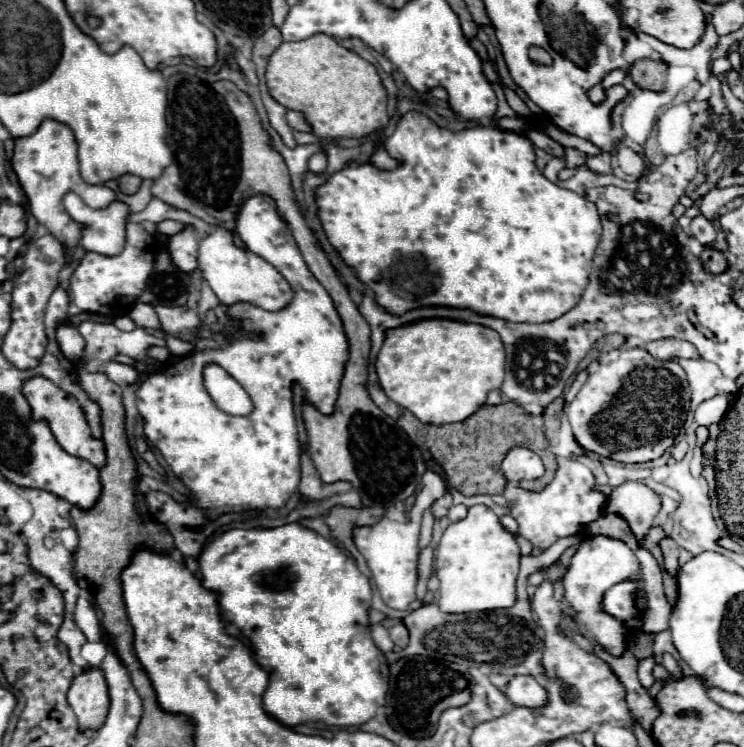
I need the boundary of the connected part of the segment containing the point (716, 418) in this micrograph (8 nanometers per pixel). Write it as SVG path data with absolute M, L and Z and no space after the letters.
M712 397L702 401L696 411L694 411L694 421L698 425L712 425L712 423L720 423L720 419L724 419L724 411L728 411L728 399L726 397Z

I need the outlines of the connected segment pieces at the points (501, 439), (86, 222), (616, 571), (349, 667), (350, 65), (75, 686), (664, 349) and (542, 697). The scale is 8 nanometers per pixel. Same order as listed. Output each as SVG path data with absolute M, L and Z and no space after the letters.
M512 401L500 403L496 407L482 405L472 417L468 417L466 421L460 421L460 423L452 423L452 425L422 425L410 411L404 409L402 417L398 419L398 425L422 449L426 467L430 471L438 469L438 473L442 475L446 485L454 487L456 491L460 491L464 495L502 493L504 475L500 471L500 461L512 447L526 447L526 449L534 451L542 459L544 469L546 469L540 479L520 481L520 485L524 489L540 491L552 481L552 475L556 473L556 457L550 451L542 425L538 423L536 417L532 417L520 405L516 405Z
M68 193L64 197L64 205L68 215L82 225L80 245L86 251L94 251L100 255L118 255L124 247L124 227L128 217L128 207L120 201L104 209L90 209L76 193Z
M590 537L580 543L576 555L572 557L572 563L562 579L564 583L564 599L572 607L572 619L578 623L580 633L590 639L592 645L600 645L604 651L608 651L614 657L624 655L628 639L630 639L630 629L624 625L624 621L612 617L602 609L602 599L606 589L610 589L616 583L622 583L626 579L640 581L640 565L634 555L634 551L616 539L610 537Z
M290 523L276 529L226 531L208 541L198 565L202 587L218 595L222 615L252 641L258 663L270 671L264 709L272 717L290 727L306 721L350 727L366 723L384 705L388 691L386 661L370 637L368 623L372 589L352 557L344 555L322 535Z
M328 35L282 43L268 61L270 95L286 109L302 111L318 137L364 137L388 125L386 89L376 69Z
M86 669L74 677L66 699L78 717L78 731L98 731L104 725L110 697L100 669Z
M658 339L652 341L644 347L652 357L668 361L668 359L676 359L676 357L690 357L696 359L696 347L692 347L692 343L684 343L680 339Z
M530 675L512 677L504 693L514 705L520 705L520 707L536 709L548 703L548 691Z

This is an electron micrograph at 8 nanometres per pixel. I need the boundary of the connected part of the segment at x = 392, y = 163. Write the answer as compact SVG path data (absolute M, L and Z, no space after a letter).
M380 147L380 151L376 151L376 153L370 157L370 161L372 161L376 167L380 167L380 169L396 169L396 167L398 167L398 161L396 161L394 157L390 157L388 151L384 151L382 147Z

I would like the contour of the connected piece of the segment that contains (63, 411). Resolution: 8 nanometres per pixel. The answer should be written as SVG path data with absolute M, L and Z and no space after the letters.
M36 377L36 379L30 379L28 383L24 383L24 395L32 407L32 417L46 419L50 423L50 429L56 435L58 443L70 455L82 457L96 467L100 467L100 463L104 463L104 443L100 443L98 439L92 439L92 435L88 431L88 423L84 423L84 411L80 411L80 407L76 407L76 399L72 399L70 395L64 395L64 391L60 391L50 379L44 379L44 377Z

